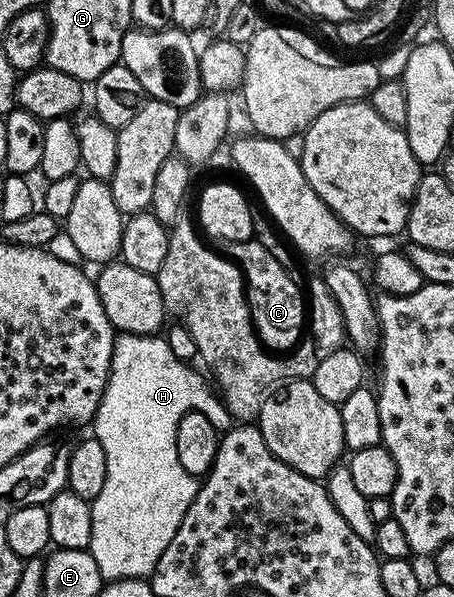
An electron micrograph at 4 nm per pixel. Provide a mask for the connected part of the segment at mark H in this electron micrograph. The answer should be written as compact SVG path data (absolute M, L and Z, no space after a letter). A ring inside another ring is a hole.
M121 333L113 340L113 360L109 370L107 389L103 393L103 401L99 405L97 414L91 423L91 427L97 430L94 432L99 445L103 445L103 449L107 453L107 482L103 484L99 497L91 500L91 541L87 548L91 553L91 557L95 557L95 565L99 565L99 573L102 580L145 579L152 576L159 557L163 557L163 549L167 549L171 537L175 537L175 529L179 529L179 525L183 521L191 501L197 495L198 480L191 473L187 473L187 469L183 469L183 465L179 465L179 453L175 449L175 437L177 436L179 421L182 417L189 411L198 411L214 421L228 420L230 418L229 410L225 408L220 394L210 386L206 376L204 374L201 376L199 372L192 371L189 367L192 366L186 360L175 357L175 353L171 353L168 338L158 337L157 335L127 335Z

